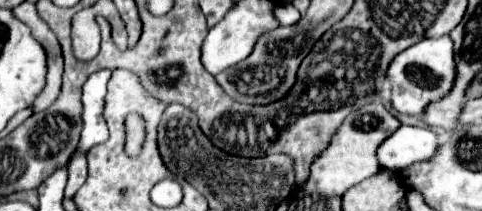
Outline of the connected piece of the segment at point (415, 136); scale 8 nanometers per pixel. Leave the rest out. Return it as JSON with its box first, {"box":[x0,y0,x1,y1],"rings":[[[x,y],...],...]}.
{"box":[378,125,438,171],"rings":[[[400,125],[394,135],[378,147],[378,163],[390,171],[398,171],[412,163],[430,159],[438,147],[438,135],[426,127]]]}

